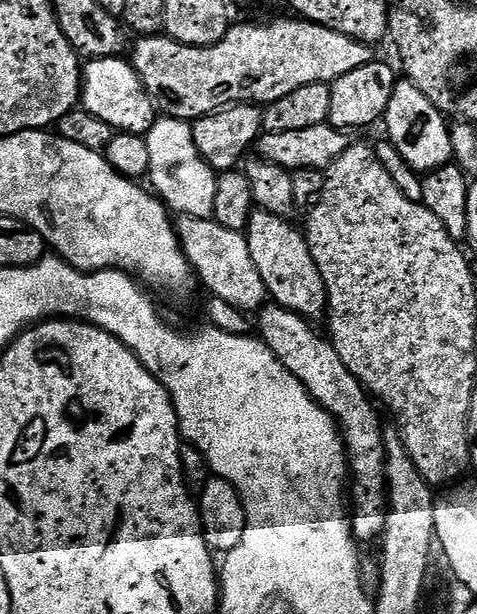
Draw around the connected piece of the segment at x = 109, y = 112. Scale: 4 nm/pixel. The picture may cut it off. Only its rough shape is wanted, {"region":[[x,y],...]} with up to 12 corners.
{"region":[[119,56],[82,65],[81,107],[146,136],[157,109]]}

